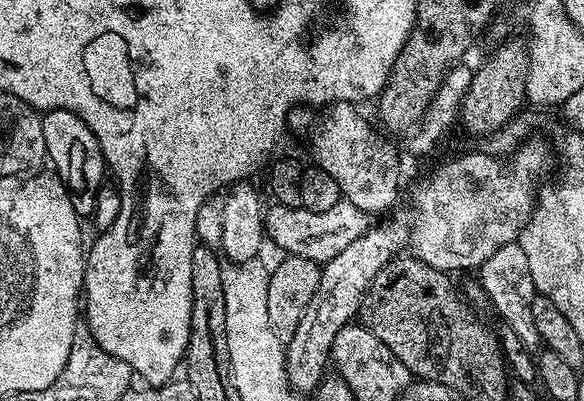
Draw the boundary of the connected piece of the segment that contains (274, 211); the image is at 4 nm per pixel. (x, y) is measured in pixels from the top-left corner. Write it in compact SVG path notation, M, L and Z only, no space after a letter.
M345 198L339 200L336 206L332 206L332 210L323 212L310 212L307 208L293 208L277 202L271 205L264 216L265 235L269 239L271 236L275 246L283 248L283 253L308 257L320 266L336 258L336 254L340 254L340 250L345 250L351 242L356 242L356 238L366 233L368 227L367 213Z

